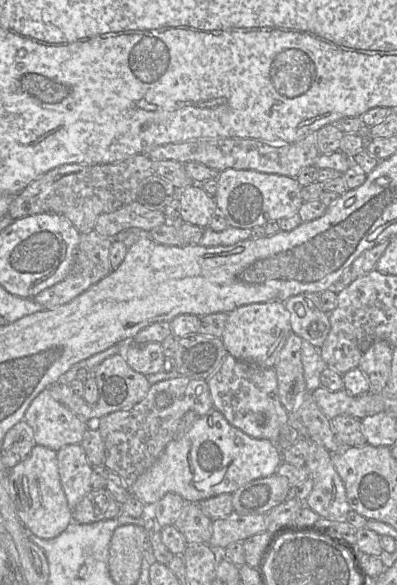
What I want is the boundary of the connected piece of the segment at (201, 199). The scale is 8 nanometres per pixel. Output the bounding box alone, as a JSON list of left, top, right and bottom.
[178,183,217,229]

